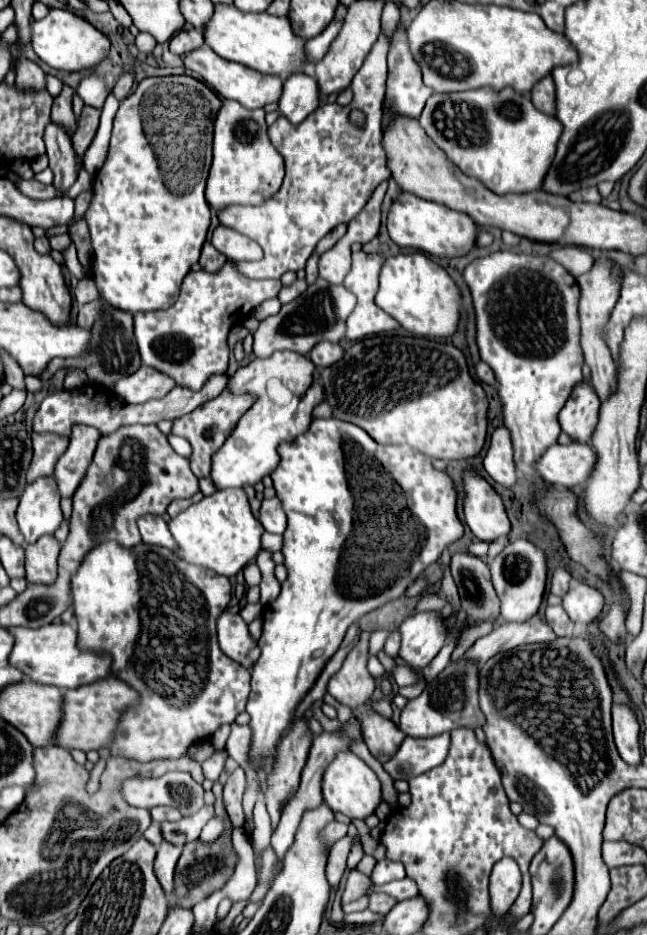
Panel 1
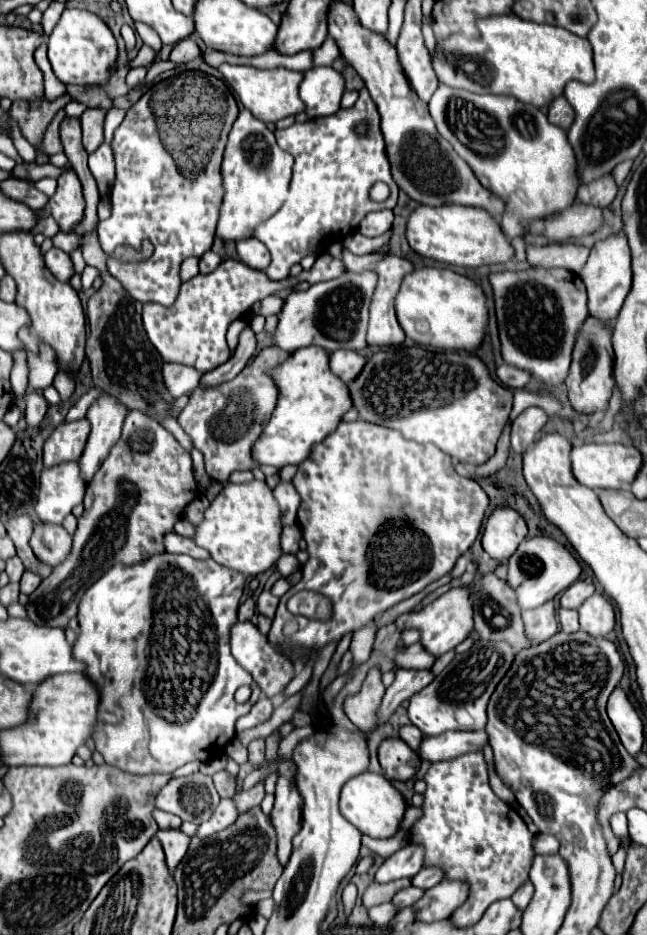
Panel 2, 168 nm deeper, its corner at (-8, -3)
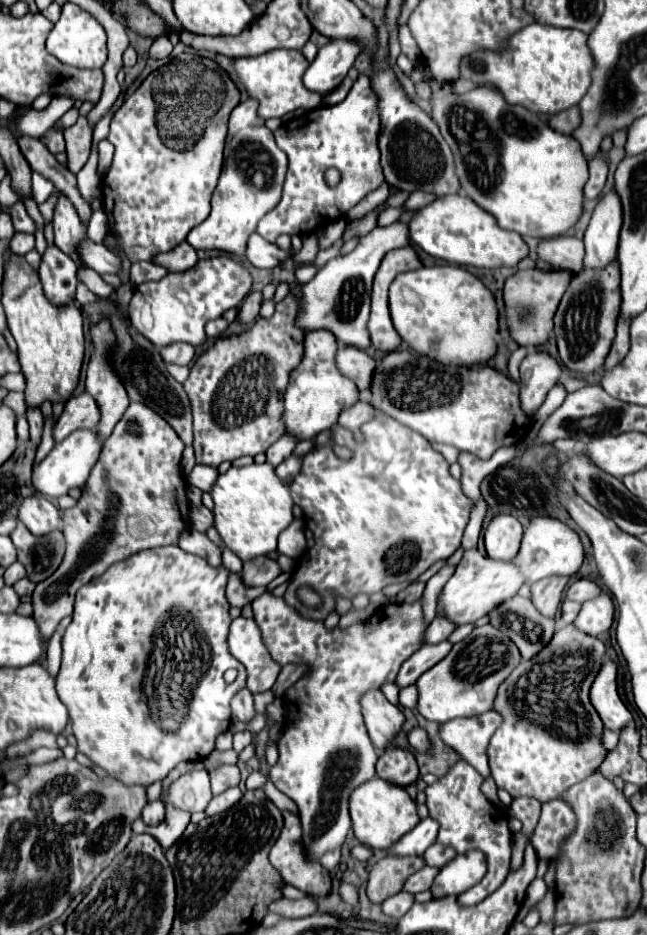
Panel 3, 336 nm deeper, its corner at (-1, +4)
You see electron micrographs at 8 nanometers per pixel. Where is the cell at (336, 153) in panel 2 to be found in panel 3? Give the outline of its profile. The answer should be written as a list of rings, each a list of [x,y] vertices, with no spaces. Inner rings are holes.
[[[359,76],[343,102],[309,110],[305,116],[281,124],[275,130],[275,142],[289,158],[283,198],[259,220],[257,234],[275,242],[279,234],[317,230],[325,222],[333,222],[343,216],[365,194],[381,186],[385,178],[379,164],[379,128],[379,98],[371,88],[369,76]],[[331,166],[341,172],[341,182],[335,188],[329,188],[323,178],[325,170]]]

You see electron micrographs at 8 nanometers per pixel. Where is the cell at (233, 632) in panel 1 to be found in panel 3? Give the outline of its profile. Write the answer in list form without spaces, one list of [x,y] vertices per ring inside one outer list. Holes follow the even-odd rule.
[[[239,616],[233,620],[229,632],[229,650],[247,668],[247,688],[253,694],[273,688],[281,666],[267,652],[259,626],[253,618]]]

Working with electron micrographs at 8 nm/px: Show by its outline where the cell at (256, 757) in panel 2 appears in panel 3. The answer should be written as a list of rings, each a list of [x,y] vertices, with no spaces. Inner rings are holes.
[[[241,688],[233,700],[231,700],[231,714],[233,720],[241,720],[247,722],[255,716],[255,706],[253,706],[253,694],[247,688]]]

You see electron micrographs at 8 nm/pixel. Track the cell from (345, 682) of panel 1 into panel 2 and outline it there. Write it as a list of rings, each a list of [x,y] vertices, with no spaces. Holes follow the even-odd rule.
[[[370,667],[358,693],[344,699],[344,713],[360,729],[372,729],[376,725],[376,709],[384,697],[384,683],[380,679],[380,667]]]

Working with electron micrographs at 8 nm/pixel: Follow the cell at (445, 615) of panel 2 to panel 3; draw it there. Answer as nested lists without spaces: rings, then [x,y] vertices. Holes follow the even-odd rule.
[[[471,548],[463,554],[455,574],[449,578],[449,582],[441,590],[439,604],[443,612],[447,614],[447,618],[451,618],[455,624],[477,622],[499,604],[511,600],[523,584],[525,584],[525,576],[517,570],[513,562],[497,562],[479,554],[477,548]]]

